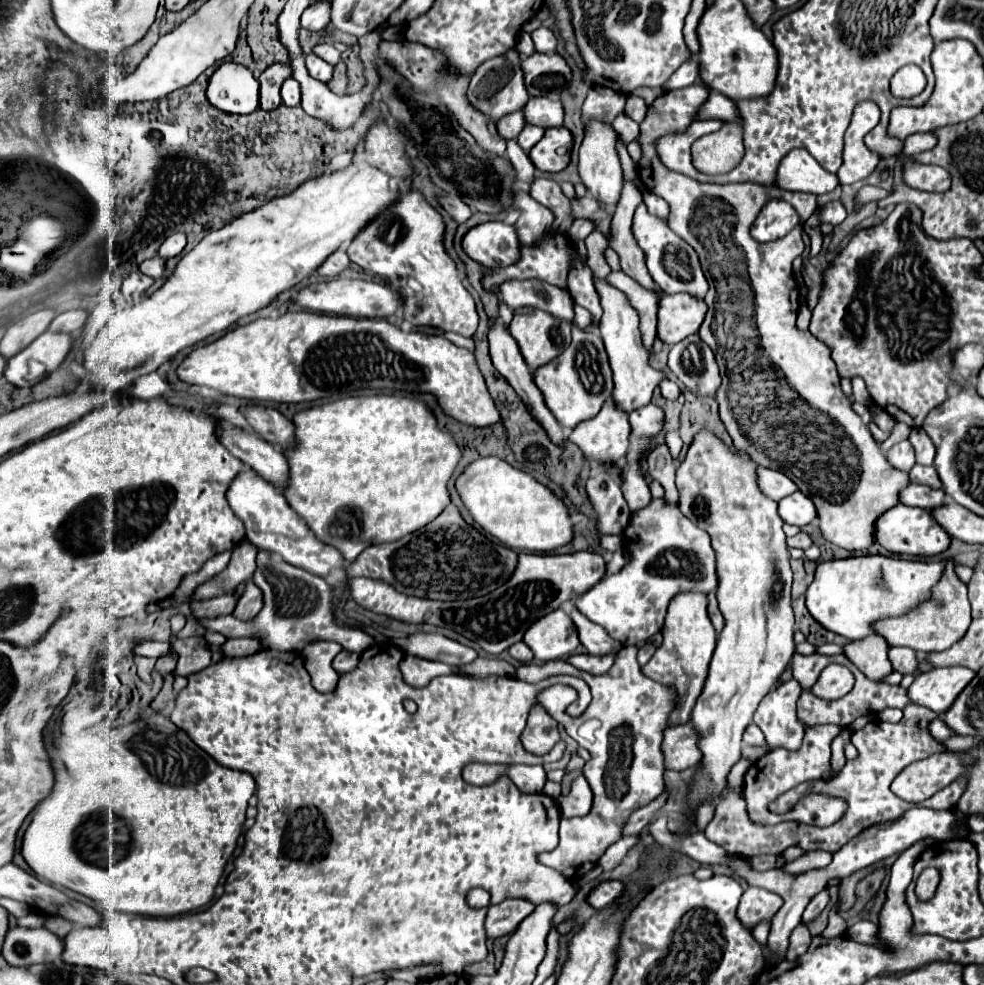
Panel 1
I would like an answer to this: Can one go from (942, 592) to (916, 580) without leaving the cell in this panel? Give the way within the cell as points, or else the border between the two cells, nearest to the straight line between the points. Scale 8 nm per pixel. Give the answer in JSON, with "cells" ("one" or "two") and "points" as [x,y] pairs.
{"cells":"two","points":[[876,634],[874,626],[878,622],[883,619],[902,617],[931,599],[932,588],[941,580],[949,560]]}

